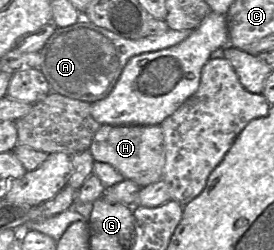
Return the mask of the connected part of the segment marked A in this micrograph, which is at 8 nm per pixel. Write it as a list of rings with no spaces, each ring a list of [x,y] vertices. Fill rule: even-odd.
[[[81,18],[77,23],[56,28],[40,50],[39,69],[47,79],[51,92],[65,97],[95,103],[106,98],[114,89],[125,65],[134,56],[175,46],[193,30],[169,29],[159,36],[127,39]]]

